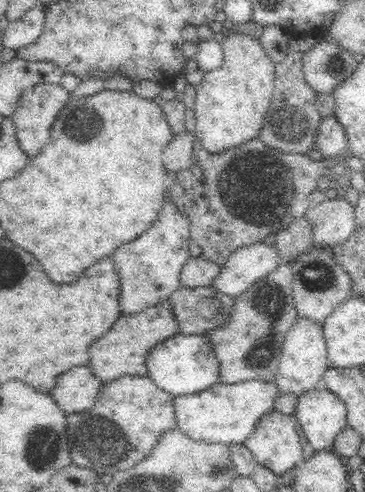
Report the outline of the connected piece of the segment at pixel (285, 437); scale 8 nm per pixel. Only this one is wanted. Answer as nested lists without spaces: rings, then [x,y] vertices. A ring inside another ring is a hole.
[[[275,410],[263,416],[257,424],[253,434],[245,440],[250,452],[255,456],[259,465],[267,466],[277,475],[284,475],[286,471],[296,469],[305,460],[303,444],[292,420],[292,415],[282,414]]]

